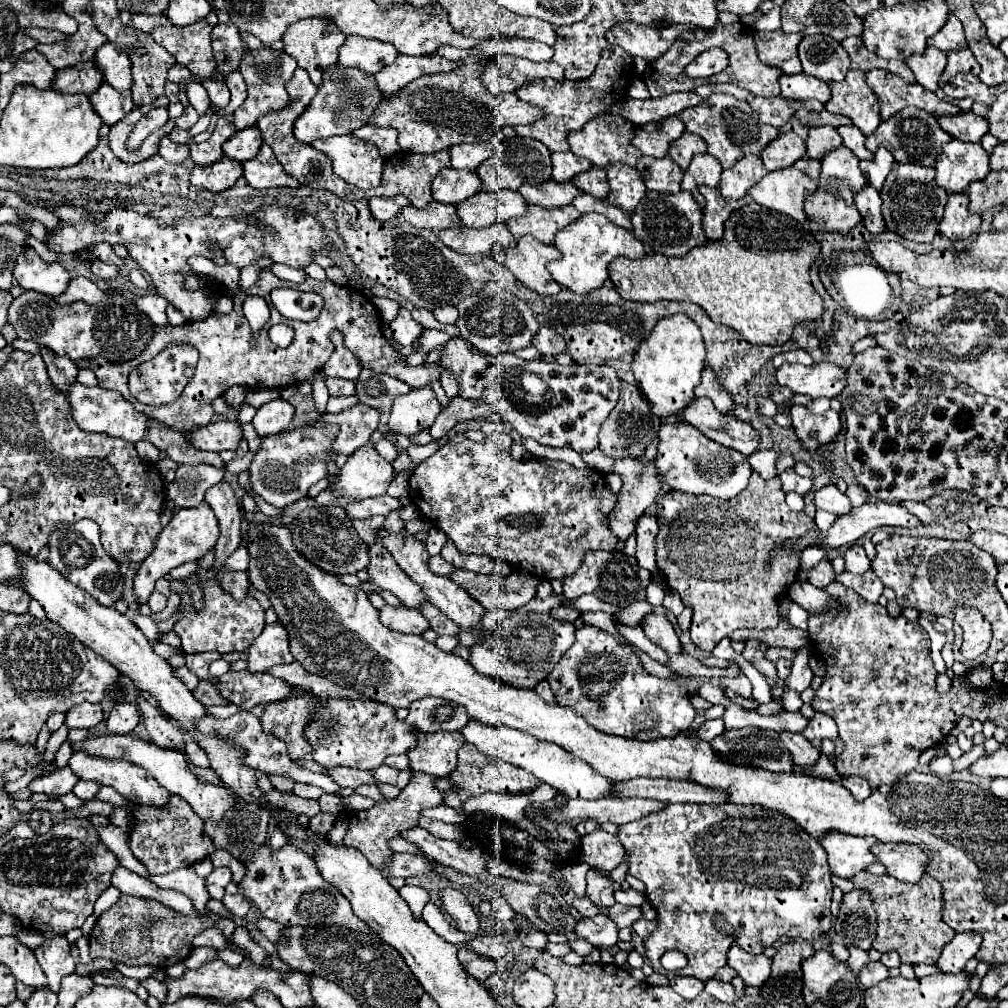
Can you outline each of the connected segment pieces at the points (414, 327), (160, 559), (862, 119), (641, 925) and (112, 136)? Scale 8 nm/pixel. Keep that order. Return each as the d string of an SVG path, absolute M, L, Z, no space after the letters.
M401 309L397 319L389 323L391 331L393 331L393 339L401 345L411 345L423 331L423 327L411 317L411 313L407 309Z
M203 501L197 507L183 507L183 509L175 509L173 519L167 523L167 527L163 527L161 535L157 537L157 547L153 547L151 555L141 563L137 575L135 575L135 595L139 599L139 603L147 603L153 585L159 577L165 577L173 567L179 567L187 561L197 561L201 559L207 551L211 551L215 547L219 539L219 527L217 527L217 519L213 515L213 509Z
M849 71L845 81L829 83L829 89L831 99L825 103L827 111L849 117L863 135L871 135L879 127L877 95L873 95L873 89L865 83L863 71Z
M641 919L641 921L633 923L633 933L637 933L641 939L647 939L653 933L653 927L657 927L657 919L653 919L653 921Z
M165 96L157 98L152 106L141 106L135 107L123 121L115 123L111 129L109 129L109 147L111 151L125 163L139 163L143 159L149 159L151 155L157 153L157 149L137 149L137 151L129 151L125 147L125 139L129 137L129 131L133 131L137 119L141 119L142 115L148 113L148 111L153 107L165 107L167 108L169 100Z

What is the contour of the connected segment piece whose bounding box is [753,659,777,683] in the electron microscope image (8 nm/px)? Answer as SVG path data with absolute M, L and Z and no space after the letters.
M761 659L757 663L753 663L757 671L761 671L771 683L777 679L777 669L775 669L775 663L769 661L769 659Z

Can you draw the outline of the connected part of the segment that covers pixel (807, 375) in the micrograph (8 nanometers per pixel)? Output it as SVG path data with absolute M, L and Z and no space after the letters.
M785 363L777 369L775 385L789 387L793 393L807 395L813 401L819 397L833 399L845 389L845 369L833 363L813 363L813 367Z

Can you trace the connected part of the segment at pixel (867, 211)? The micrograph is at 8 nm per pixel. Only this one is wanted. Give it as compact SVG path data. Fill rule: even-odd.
M865 185L855 195L855 207L857 207L857 211L863 217L863 225L873 235L879 235L879 233L885 231L885 221L883 221L883 215L881 215L881 205L883 205L883 201L881 201L879 193L873 187L869 187L869 185Z

